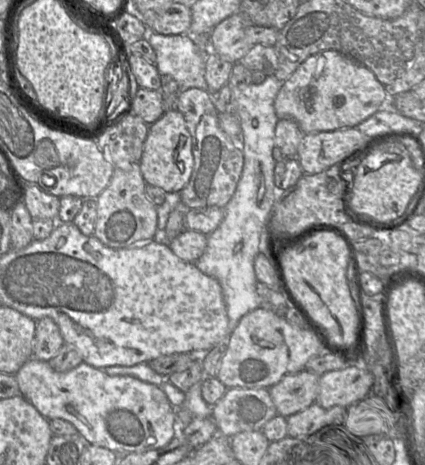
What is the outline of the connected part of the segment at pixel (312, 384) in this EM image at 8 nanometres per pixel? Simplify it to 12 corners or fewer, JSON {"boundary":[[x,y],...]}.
{"boundary":[[285,375],[270,387],[277,414],[287,418],[315,403],[320,376]]}

